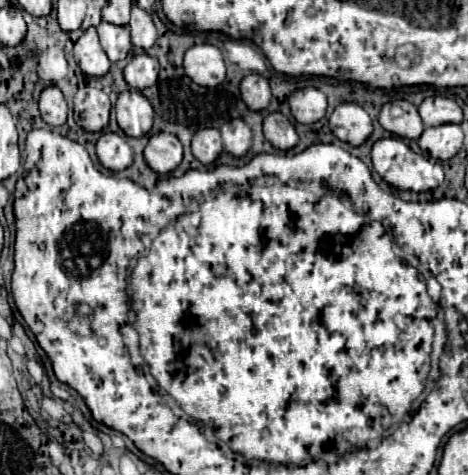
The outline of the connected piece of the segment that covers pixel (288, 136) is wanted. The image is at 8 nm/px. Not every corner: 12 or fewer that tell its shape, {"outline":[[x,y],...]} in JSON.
{"outline":[[282,113],[264,119],[264,137],[280,151],[298,145],[296,129]]}

